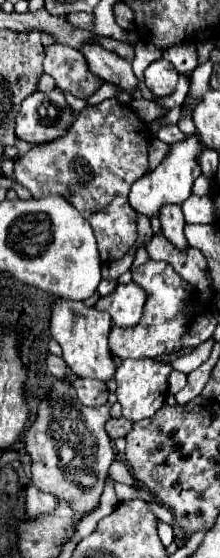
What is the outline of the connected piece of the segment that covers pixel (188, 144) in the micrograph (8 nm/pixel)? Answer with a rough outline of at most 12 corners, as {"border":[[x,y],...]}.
{"border":[[196,138],[172,144],[130,190],[130,206],[154,218],[180,206],[202,174]]}

